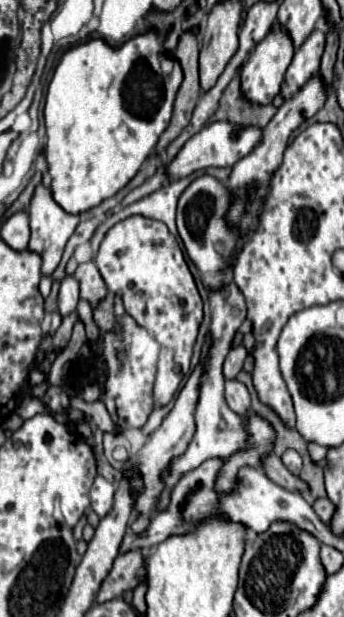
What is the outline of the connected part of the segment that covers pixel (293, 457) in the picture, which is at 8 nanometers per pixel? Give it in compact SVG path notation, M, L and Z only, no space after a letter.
M285 450L283 456L281 456L281 460L287 466L287 470L291 470L293 474L301 472L301 456L295 450Z

